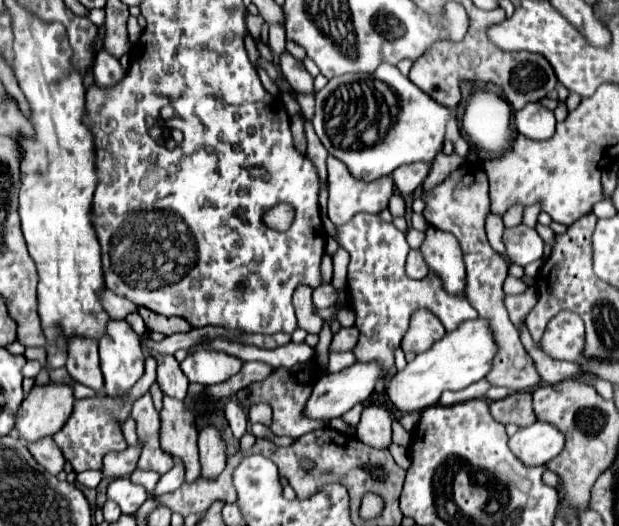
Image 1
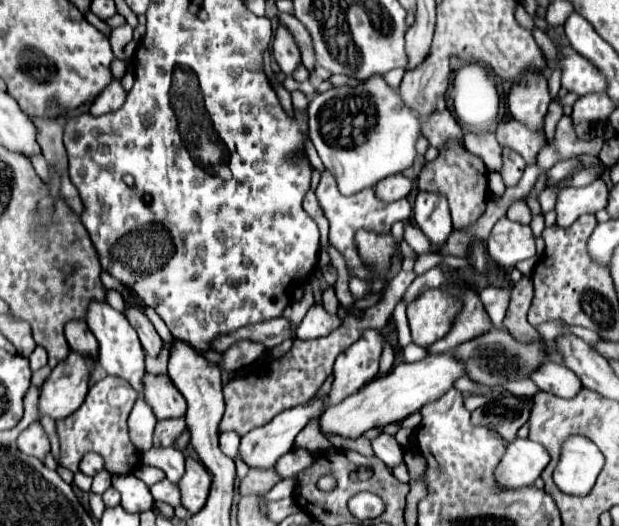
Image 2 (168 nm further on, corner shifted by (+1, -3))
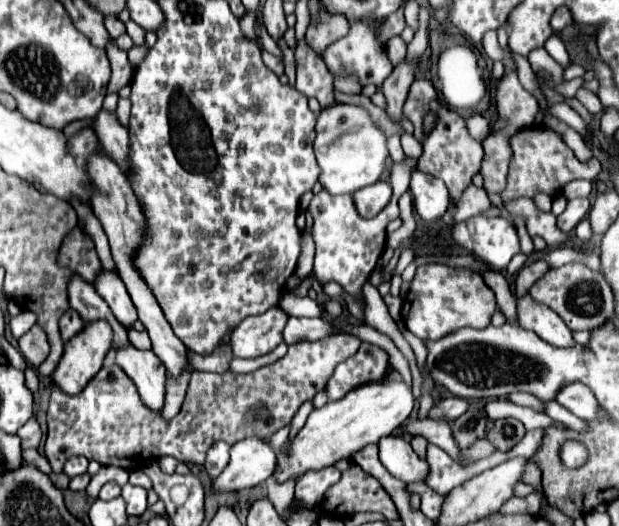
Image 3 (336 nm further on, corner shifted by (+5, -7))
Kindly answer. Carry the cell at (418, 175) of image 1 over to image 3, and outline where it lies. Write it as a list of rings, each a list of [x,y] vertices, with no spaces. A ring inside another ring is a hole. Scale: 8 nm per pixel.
[[[378,181],[378,183],[370,185],[370,187],[358,189],[352,195],[352,199],[354,199],[356,211],[362,217],[374,217],[374,215],[378,215],[378,211],[382,211],[386,207],[386,203],[390,201],[390,195],[392,195],[390,183]]]

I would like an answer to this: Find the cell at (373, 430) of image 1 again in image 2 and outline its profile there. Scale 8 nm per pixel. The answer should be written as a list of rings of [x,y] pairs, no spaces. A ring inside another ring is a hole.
[[[380,433],[376,439],[370,441],[372,443],[372,449],[374,449],[374,455],[378,459],[382,459],[390,469],[398,463],[402,463],[402,447],[398,445],[398,441],[392,437],[392,435],[386,435],[386,433]]]

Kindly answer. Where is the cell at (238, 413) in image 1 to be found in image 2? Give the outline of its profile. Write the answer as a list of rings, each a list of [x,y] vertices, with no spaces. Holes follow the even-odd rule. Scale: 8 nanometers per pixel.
[[[226,431],[220,435],[220,443],[222,443],[222,451],[228,455],[228,457],[236,457],[238,455],[238,447],[240,447],[240,435],[234,433],[234,431]]]

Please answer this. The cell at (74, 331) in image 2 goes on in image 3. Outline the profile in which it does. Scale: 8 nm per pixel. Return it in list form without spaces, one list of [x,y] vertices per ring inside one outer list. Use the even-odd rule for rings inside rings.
[[[68,309],[62,319],[60,319],[60,333],[62,333],[62,339],[68,341],[70,337],[74,337],[80,329],[84,327],[82,323],[82,317],[74,311],[74,309]]]

